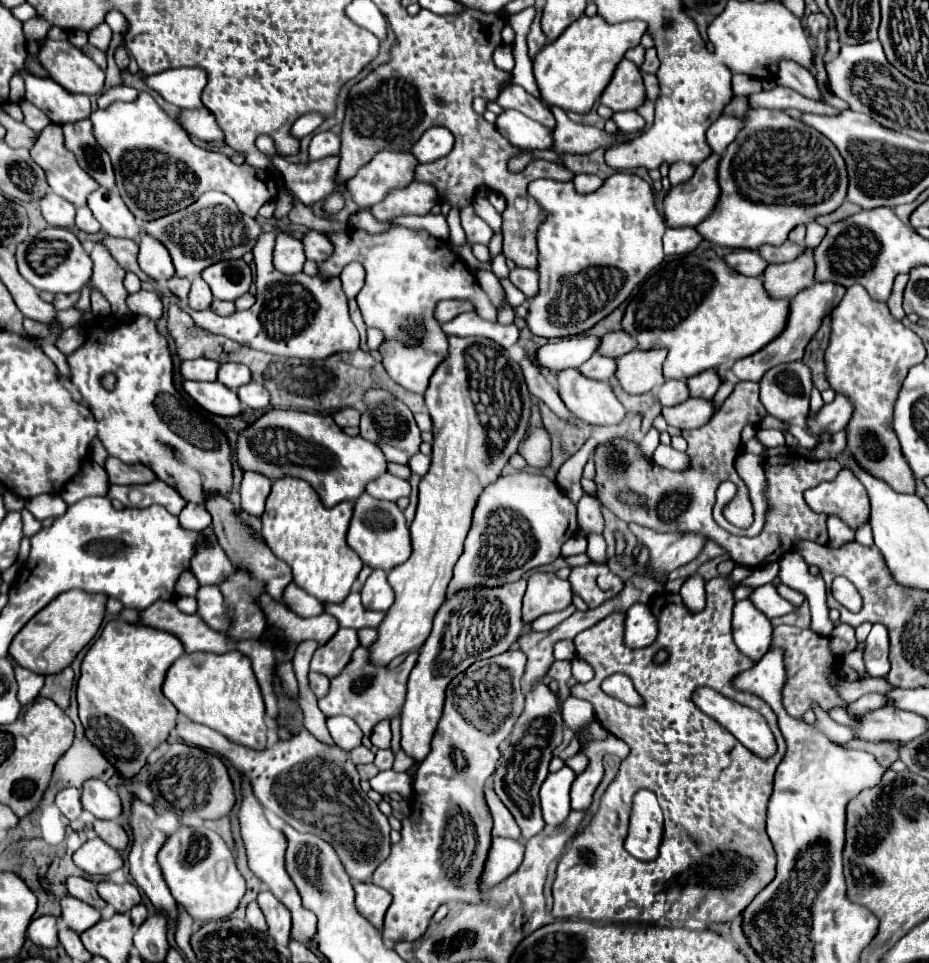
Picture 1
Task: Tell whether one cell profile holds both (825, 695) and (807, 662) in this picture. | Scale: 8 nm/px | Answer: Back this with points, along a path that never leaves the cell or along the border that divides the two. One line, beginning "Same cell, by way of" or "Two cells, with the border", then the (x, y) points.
Same cell, by way of (825, 691)

